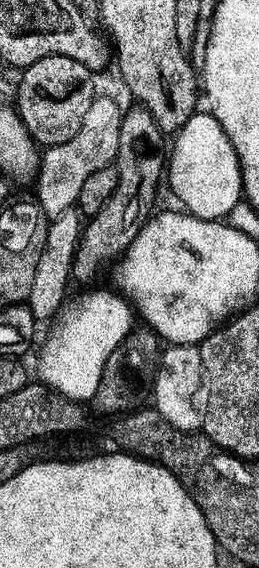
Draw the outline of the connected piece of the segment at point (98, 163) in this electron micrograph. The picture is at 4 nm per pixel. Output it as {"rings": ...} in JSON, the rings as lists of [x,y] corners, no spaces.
{"rings":[[[96,96],[93,107],[89,107],[89,115],[85,115],[85,124],[69,143],[50,146],[42,154],[37,186],[37,200],[46,211],[48,218],[60,217],[65,211],[76,208],[79,204],[81,190],[91,176],[97,171],[110,169],[115,164],[115,156],[121,147],[121,123],[124,110],[111,97]]]}

